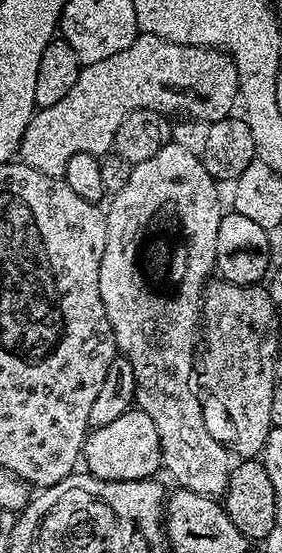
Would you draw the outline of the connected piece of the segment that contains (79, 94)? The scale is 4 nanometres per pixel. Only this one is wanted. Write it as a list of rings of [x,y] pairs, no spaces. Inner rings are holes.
[[[138,33],[135,41],[123,52],[115,52],[115,56],[107,56],[107,60],[99,60],[90,66],[82,66],[75,84],[71,84],[71,92],[59,100],[59,104],[42,106],[33,115],[21,136],[19,158],[26,166],[35,168],[35,172],[43,172],[43,176],[64,179],[67,160],[79,152],[88,154],[108,154],[113,149],[115,132],[119,124],[131,116],[136,110],[182,110],[202,124],[218,122],[234,113],[233,105],[239,102],[237,93],[237,69],[233,59],[223,50],[212,46],[184,46],[163,40],[159,36]]]

